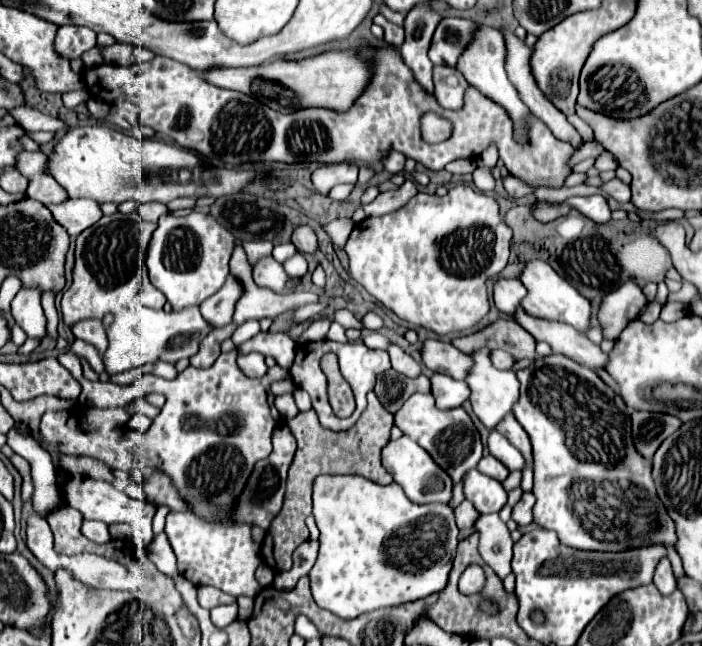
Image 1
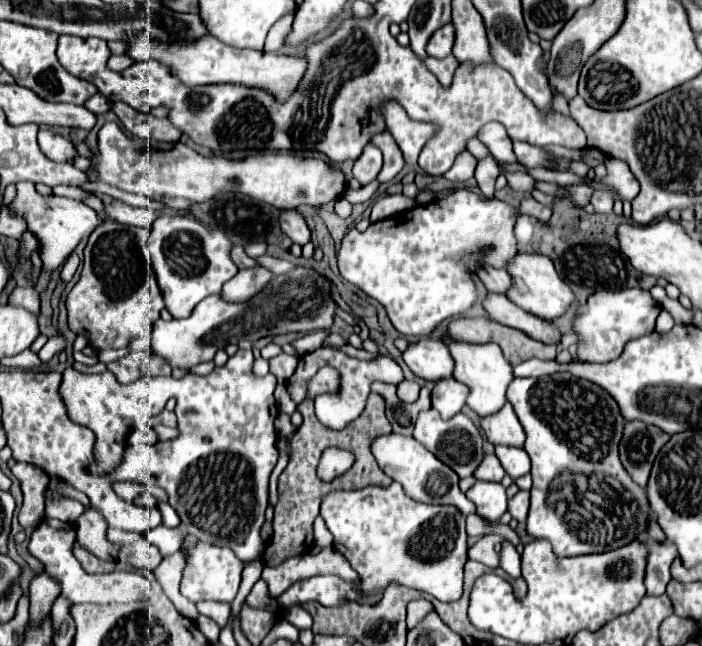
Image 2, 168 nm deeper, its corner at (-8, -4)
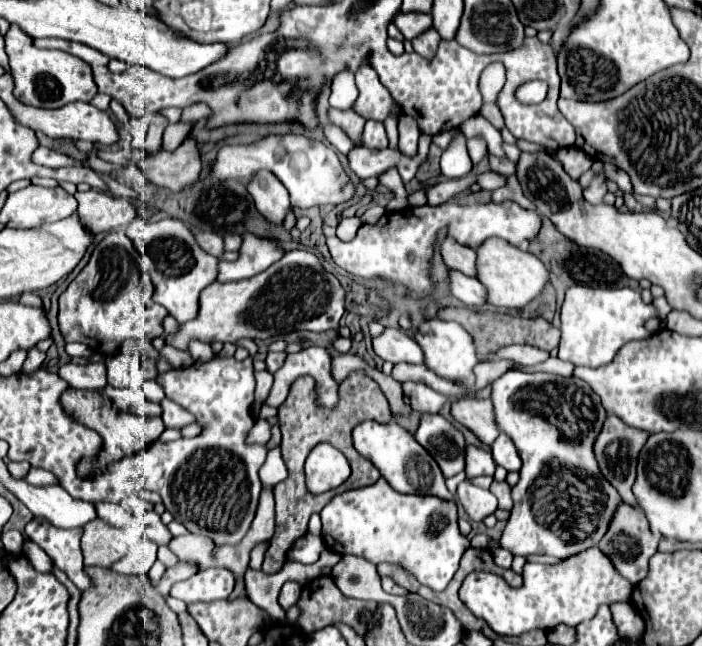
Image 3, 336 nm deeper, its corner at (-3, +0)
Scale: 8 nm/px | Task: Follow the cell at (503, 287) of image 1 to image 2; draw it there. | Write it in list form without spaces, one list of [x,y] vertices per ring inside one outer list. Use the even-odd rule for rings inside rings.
[[[482,268],[478,272],[478,278],[484,282],[484,286],[490,292],[496,292],[496,294],[506,294],[508,292],[508,286],[512,286],[512,276],[506,270]]]

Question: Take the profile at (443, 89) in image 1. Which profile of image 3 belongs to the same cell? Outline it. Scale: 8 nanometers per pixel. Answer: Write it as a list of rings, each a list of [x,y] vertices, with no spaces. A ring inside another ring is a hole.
[[[431,28],[427,34],[419,34],[419,38],[413,38],[411,40],[413,44],[413,50],[425,58],[433,58],[435,54],[435,48],[439,44],[439,34],[435,28]]]

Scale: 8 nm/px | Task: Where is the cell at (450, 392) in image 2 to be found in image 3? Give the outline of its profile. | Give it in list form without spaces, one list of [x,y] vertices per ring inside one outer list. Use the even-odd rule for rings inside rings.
[[[403,382],[401,384],[405,398],[409,400],[411,408],[421,414],[435,414],[441,410],[441,406],[447,402],[447,396],[435,392],[433,388],[425,384],[415,384],[415,382]]]

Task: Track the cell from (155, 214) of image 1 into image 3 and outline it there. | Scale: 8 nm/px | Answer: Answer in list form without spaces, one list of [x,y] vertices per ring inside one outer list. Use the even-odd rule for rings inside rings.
[[[97,190],[77,192],[75,198],[79,202],[77,212],[79,212],[81,220],[85,222],[85,226],[89,230],[95,230],[95,234],[125,226],[137,214],[135,206],[131,202],[113,198],[107,192],[97,192]]]

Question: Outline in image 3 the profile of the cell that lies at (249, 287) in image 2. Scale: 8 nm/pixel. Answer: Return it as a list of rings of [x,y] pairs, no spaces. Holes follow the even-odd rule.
[[[243,234],[243,242],[239,248],[239,258],[235,262],[219,264],[219,282],[233,282],[251,278],[263,270],[267,270],[273,262],[281,260],[283,248],[271,238],[259,238],[255,234]]]

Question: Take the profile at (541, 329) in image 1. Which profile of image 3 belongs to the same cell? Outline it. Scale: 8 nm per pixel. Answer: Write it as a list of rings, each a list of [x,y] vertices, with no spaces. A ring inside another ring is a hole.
[[[449,270],[449,288],[455,298],[459,298],[465,306],[483,306],[485,304],[485,288],[477,278],[459,274],[459,270]]]

